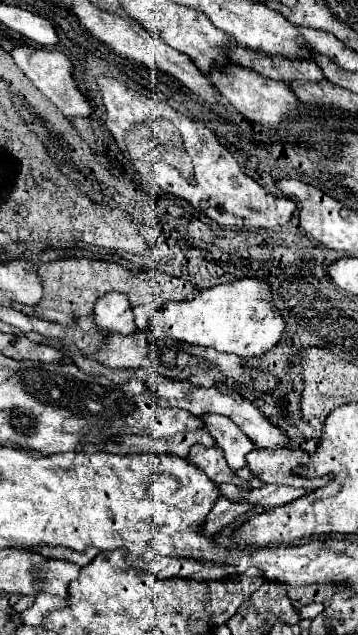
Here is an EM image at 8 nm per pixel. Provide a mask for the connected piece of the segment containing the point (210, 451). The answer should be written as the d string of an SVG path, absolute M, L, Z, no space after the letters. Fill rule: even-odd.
M195 444L187 456L189 462L193 462L195 466L199 466L201 470L205 470L205 474L215 482L215 484L239 484L239 478L235 472L229 470L225 458L223 458L223 450L219 448L205 448L201 444Z

